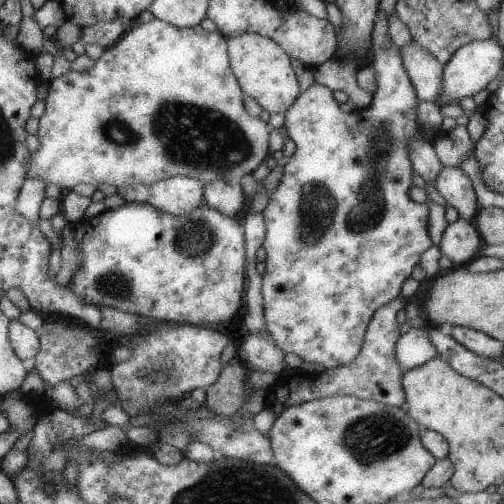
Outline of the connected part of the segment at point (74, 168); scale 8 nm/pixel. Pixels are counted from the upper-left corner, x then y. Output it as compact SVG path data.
M154 18L151 22L139 24L128 32L124 32L113 46L104 49L103 54L94 60L95 64L91 70L83 72L69 70L61 76L51 78L47 98L44 100L44 113L38 118L36 137L39 147L29 156L25 178L37 178L43 184L53 184L64 192L81 182L91 184L96 189L111 191L120 186L153 184L158 180L174 176L197 179L203 184L209 184L213 180L238 183L243 174L254 174L255 168L263 162L263 158L269 152L268 136L271 126L259 118L249 116L243 108L243 102L241 102L243 92L229 66L226 39L218 31L207 32L200 25L176 27Z

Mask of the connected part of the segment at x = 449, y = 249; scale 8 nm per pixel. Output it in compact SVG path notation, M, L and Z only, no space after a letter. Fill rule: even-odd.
M459 217L457 222L445 227L438 247L441 254L451 260L453 267L459 267L475 257L482 244L483 240L474 223Z

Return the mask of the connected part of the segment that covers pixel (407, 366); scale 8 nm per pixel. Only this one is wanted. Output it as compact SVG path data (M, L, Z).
M408 327L405 334L397 337L394 349L395 360L397 360L401 372L423 366L425 362L437 356L435 347L427 338L426 328L415 330L415 328Z

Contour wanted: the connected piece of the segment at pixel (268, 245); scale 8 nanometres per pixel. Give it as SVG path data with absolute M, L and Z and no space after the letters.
M397 46L371 48L366 65L373 68L377 84L375 92L372 94L372 101L368 106L361 109L350 106L347 111L343 111L333 98L332 91L315 83L311 84L305 92L300 92L289 110L283 113L285 116L283 127L287 130L288 138L293 140L296 148L295 152L288 158L287 163L282 166L280 182L273 193L268 196L269 202L262 212L266 231L262 242L263 250L265 250L265 268L261 277L260 291L267 334L273 338L275 346L279 347L284 354L291 352L305 362L321 364L324 370L349 364L359 354L365 329L375 310L400 296L403 281L409 276L417 275L419 256L432 245L427 228L429 208L427 208L426 203L415 203L408 194L409 188L412 187L411 179L414 171L411 162L409 162L409 156L407 156L407 144L411 138L423 136L421 124L417 122L416 115L416 105L419 98L415 96L415 90L405 74Z

